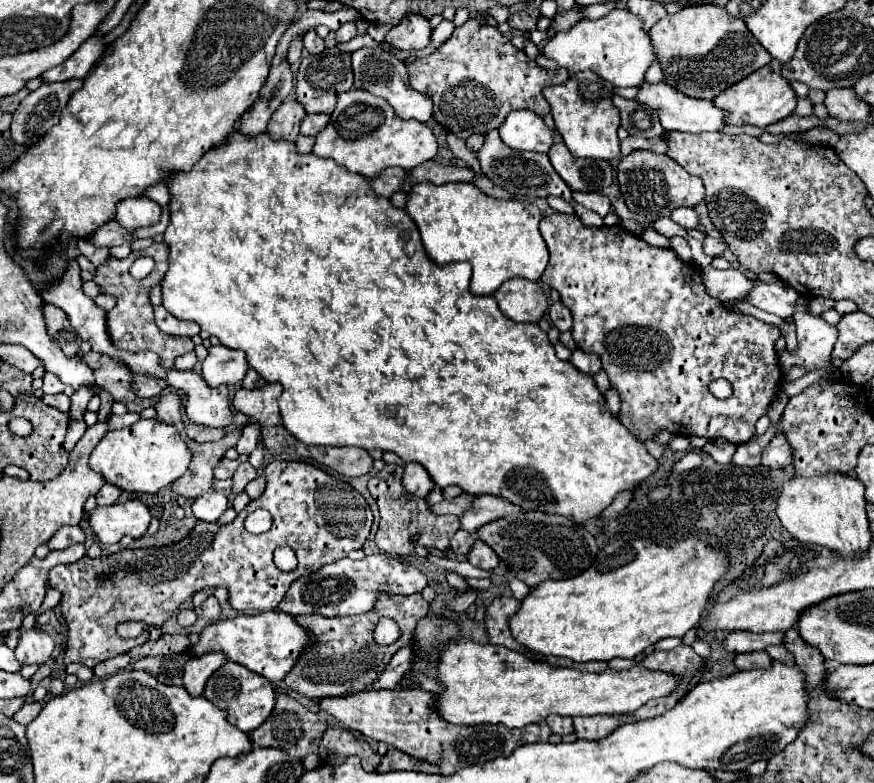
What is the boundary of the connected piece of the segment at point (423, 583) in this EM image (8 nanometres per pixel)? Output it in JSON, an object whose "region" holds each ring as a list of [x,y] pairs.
{"region":[[[385,553],[367,555],[361,561],[341,559],[337,563],[325,565],[317,573],[295,579],[285,599],[279,603],[279,611],[289,613],[289,615],[323,613],[325,617],[357,615],[357,613],[365,613],[373,609],[373,597],[377,597],[377,593],[381,591],[413,595],[413,593],[421,593],[425,587],[427,587],[427,579],[419,569],[399,559],[393,559]]]}

